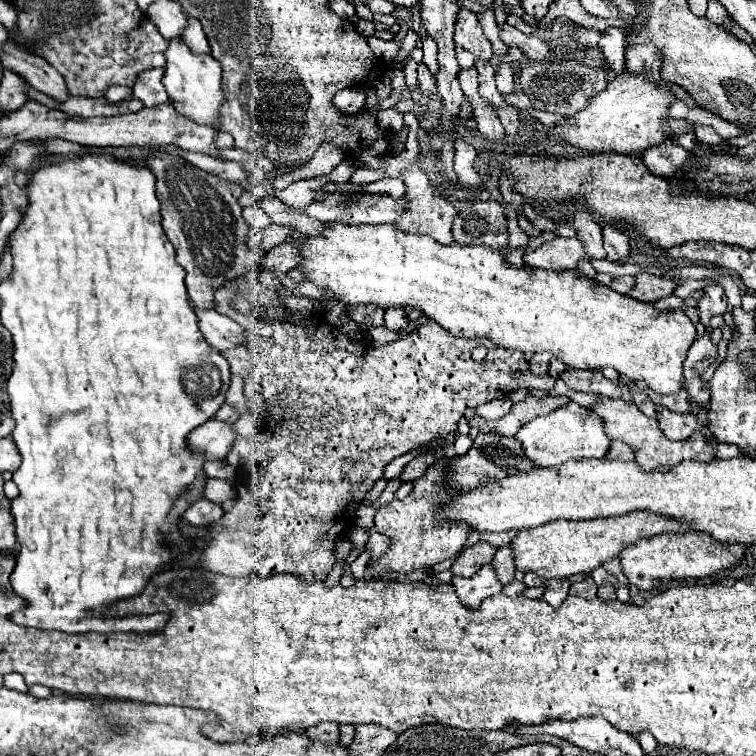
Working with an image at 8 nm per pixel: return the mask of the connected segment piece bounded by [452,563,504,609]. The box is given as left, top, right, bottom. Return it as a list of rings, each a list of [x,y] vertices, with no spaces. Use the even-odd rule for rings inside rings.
[[[488,563],[484,565],[476,575],[472,577],[454,577],[452,585],[456,587],[456,593],[462,603],[468,607],[478,607],[486,597],[494,597],[502,591],[500,579],[496,579],[494,567]]]

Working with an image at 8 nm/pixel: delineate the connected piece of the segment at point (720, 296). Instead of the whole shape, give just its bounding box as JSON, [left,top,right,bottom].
[698,283,728,325]

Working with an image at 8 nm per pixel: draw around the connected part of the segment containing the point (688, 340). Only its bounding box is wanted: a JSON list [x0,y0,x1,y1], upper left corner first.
[290,223,696,395]

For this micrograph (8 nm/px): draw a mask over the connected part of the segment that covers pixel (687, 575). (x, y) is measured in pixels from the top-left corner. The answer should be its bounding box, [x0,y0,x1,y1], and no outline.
[620,531,744,591]

